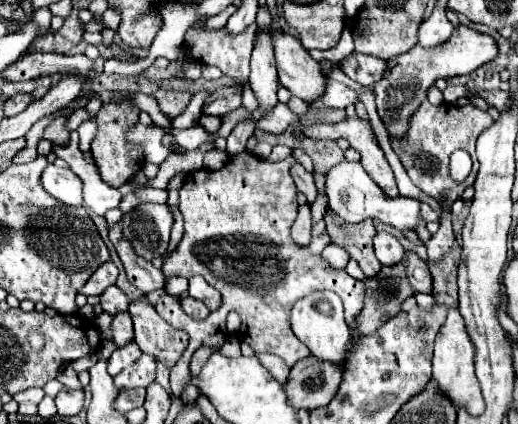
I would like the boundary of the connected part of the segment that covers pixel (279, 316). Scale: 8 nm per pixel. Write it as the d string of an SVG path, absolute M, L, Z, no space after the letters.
M242 153L218 171L200 169L190 173L180 189L178 207L184 215L186 231L176 249L162 257L162 273L166 277L180 275L188 279L192 275L202 275L220 291L222 305L204 321L196 321L182 311L176 299L166 293L160 295L156 305L158 315L174 329L186 331L190 337L186 351L170 373L170 387L176 397L180 397L184 385L190 381L188 365L192 353L202 345L214 349L222 347L228 335L226 318L230 309L240 313L242 335L248 335L244 341L253 351L278 355L290 367L310 355L308 347L300 343L290 329L288 317L296 299L330 289L342 297L345 321L349 327L354 327L354 319L364 301L364 283L356 281L346 271L332 269L320 255L296 247L290 239L290 225L298 211L296 185L290 177L292 163L296 163L294 157L270 163L256 159L250 153Z

